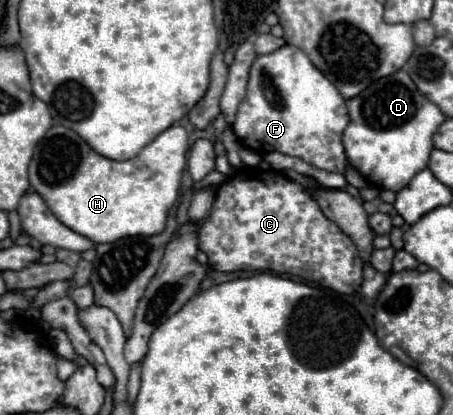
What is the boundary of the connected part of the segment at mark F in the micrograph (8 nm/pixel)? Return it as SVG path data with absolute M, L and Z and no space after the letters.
M286 44L278 48L278 52L254 60L248 92L238 106L232 128L240 142L250 150L260 154L288 154L314 168L342 174L348 164L342 148L342 132L348 122L346 102L334 84L314 68L300 48Z

